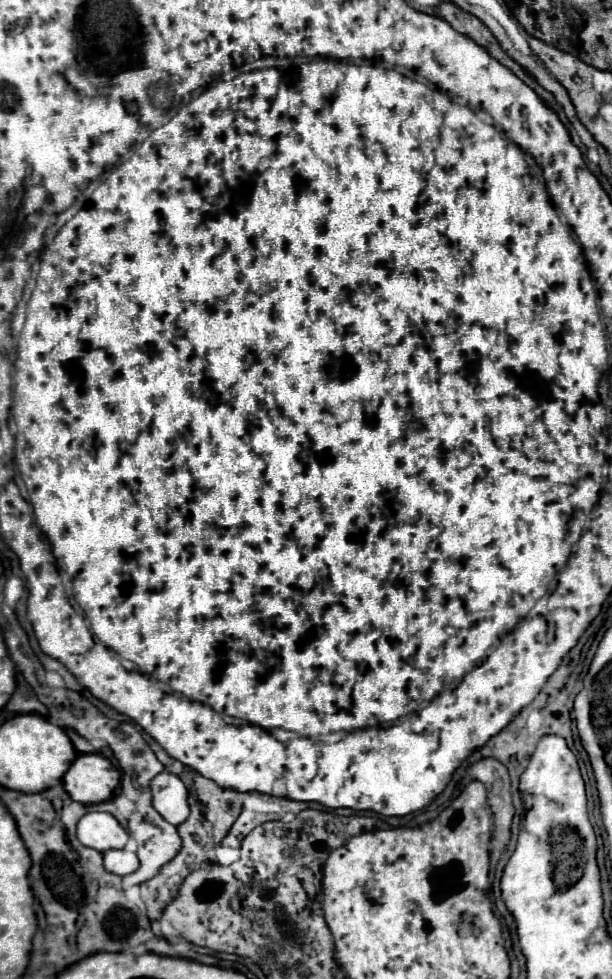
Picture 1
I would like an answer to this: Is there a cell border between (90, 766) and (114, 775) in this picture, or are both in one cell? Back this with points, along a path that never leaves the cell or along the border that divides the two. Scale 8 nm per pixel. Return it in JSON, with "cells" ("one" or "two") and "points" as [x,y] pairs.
{"cells":"one","points":[[109,774]]}

